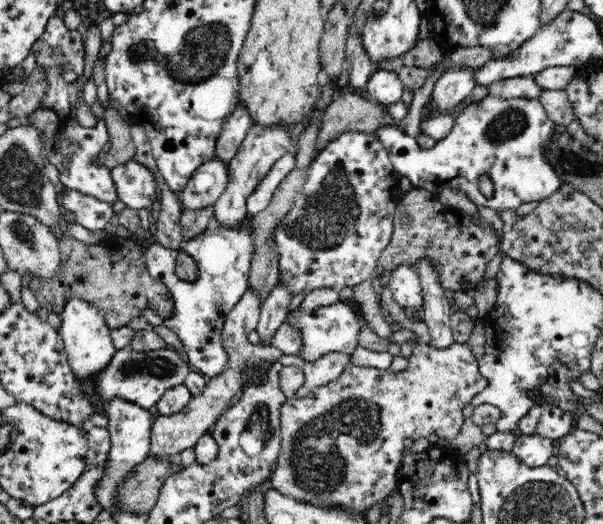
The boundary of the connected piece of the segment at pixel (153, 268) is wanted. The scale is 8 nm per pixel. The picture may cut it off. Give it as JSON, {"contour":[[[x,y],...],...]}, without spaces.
{"contour":[[[247,213],[234,226],[221,226],[218,221],[213,220],[201,233],[181,243],[199,267],[199,277],[195,281],[181,281],[177,277],[175,249],[167,248],[154,240],[146,248],[146,266],[149,273],[169,288],[174,302],[173,316],[161,318],[146,313],[146,319],[153,328],[162,326],[171,329],[181,339],[184,346],[182,354],[189,365],[207,380],[223,376],[225,368],[230,365],[221,335],[231,309],[249,287],[249,271],[255,245],[251,216]]]}

